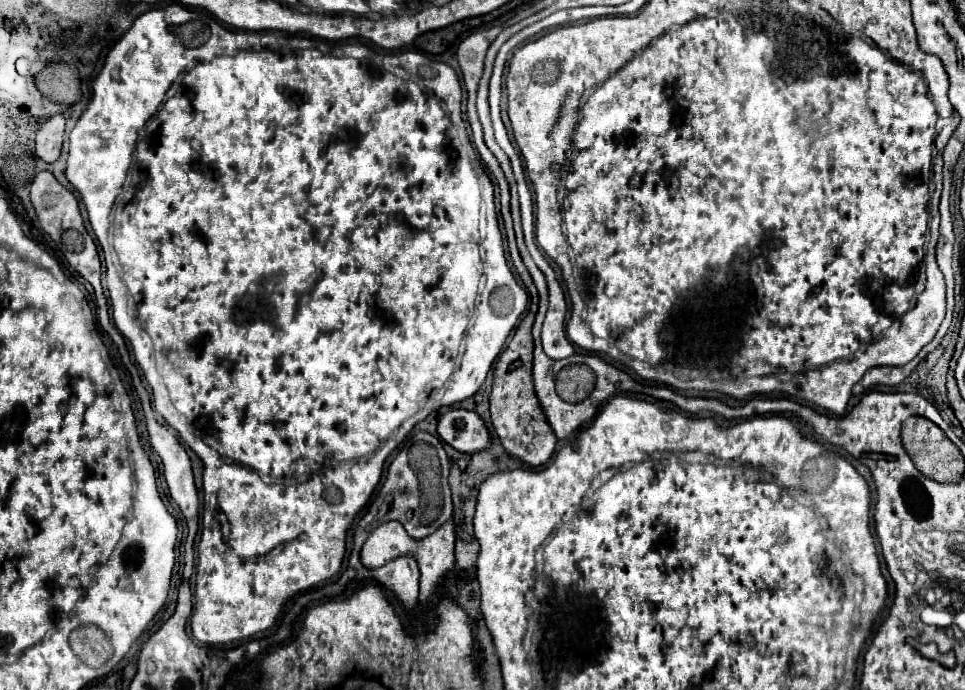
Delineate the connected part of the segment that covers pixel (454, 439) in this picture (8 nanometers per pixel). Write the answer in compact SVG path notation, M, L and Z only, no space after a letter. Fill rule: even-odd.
M450 410L446 416L438 422L438 434L443 442L456 448L458 452L474 454L480 450L486 450L492 442L490 432L484 424L484 420L472 412L472 410ZM462 420L464 426L456 428L454 422Z

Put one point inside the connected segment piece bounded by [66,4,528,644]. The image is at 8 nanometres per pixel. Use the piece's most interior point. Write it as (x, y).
(333, 197)

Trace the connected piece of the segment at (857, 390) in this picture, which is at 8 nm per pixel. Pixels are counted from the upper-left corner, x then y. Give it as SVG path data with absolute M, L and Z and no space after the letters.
M918 354L912 362L904 364L902 368L890 368L890 366L882 366L882 368L870 368L870 372L866 372L866 376L862 376L862 382L858 382L852 392L856 396L862 396L864 392L868 392L870 388L882 384L882 386L898 386L914 368L916 364L922 360L922 356Z

